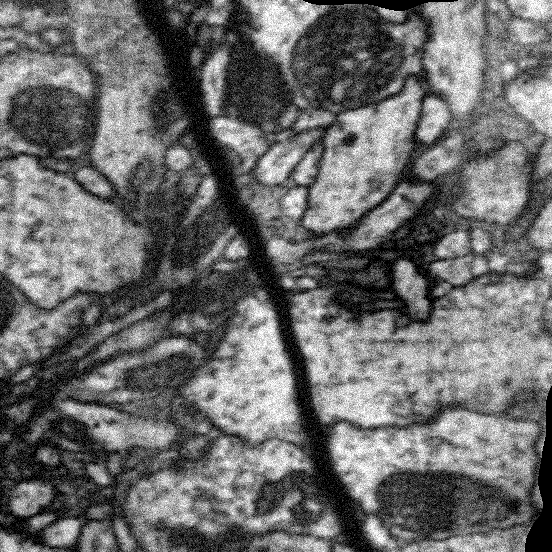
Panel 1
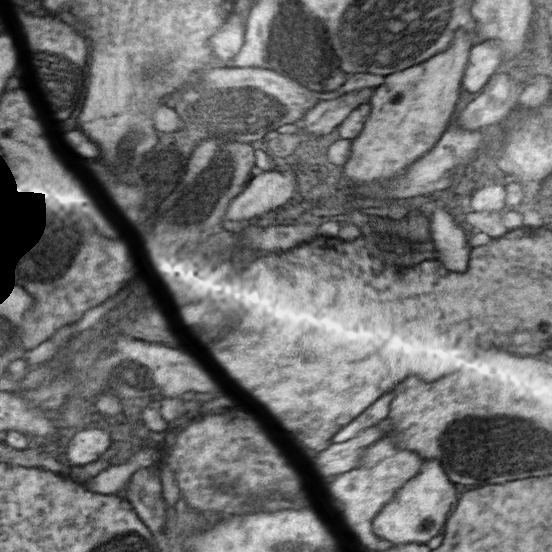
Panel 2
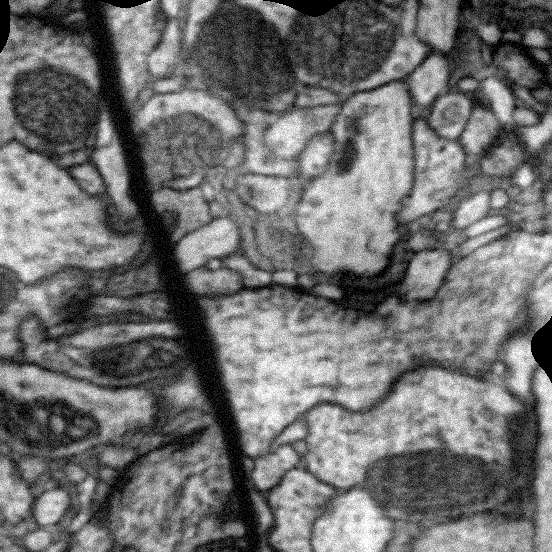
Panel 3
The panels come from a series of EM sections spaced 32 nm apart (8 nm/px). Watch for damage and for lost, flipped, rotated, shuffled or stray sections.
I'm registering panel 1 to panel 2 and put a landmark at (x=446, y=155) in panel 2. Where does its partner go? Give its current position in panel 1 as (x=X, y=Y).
(x=404, y=204)

